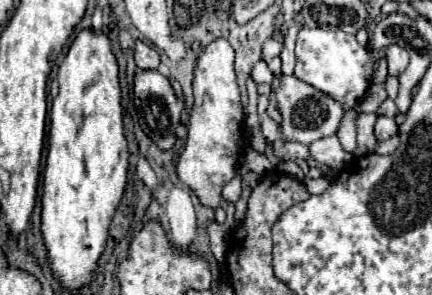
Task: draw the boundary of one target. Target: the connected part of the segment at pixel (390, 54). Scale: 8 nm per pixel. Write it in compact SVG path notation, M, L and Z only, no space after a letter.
M389 45L387 47L387 63L389 63L389 75L399 77L407 65L409 65L409 53L401 45Z

